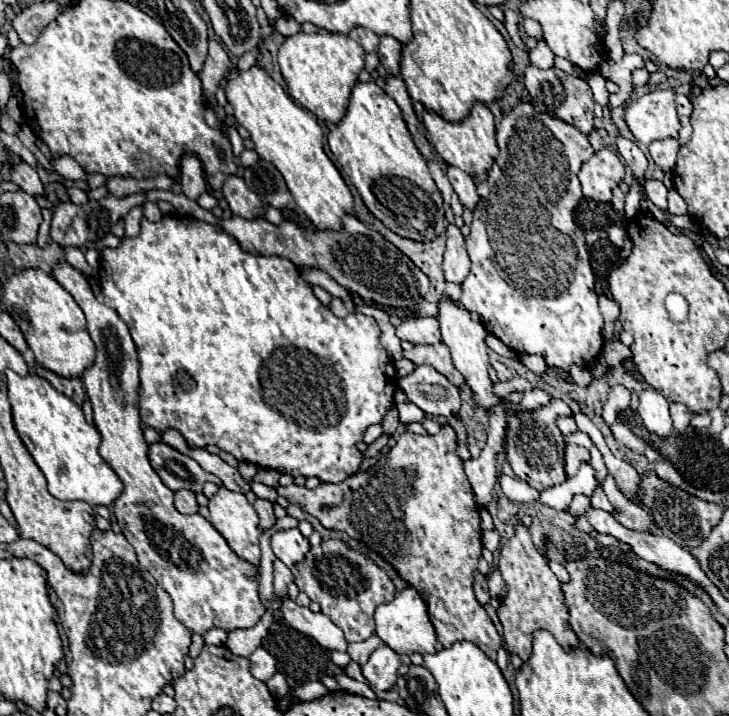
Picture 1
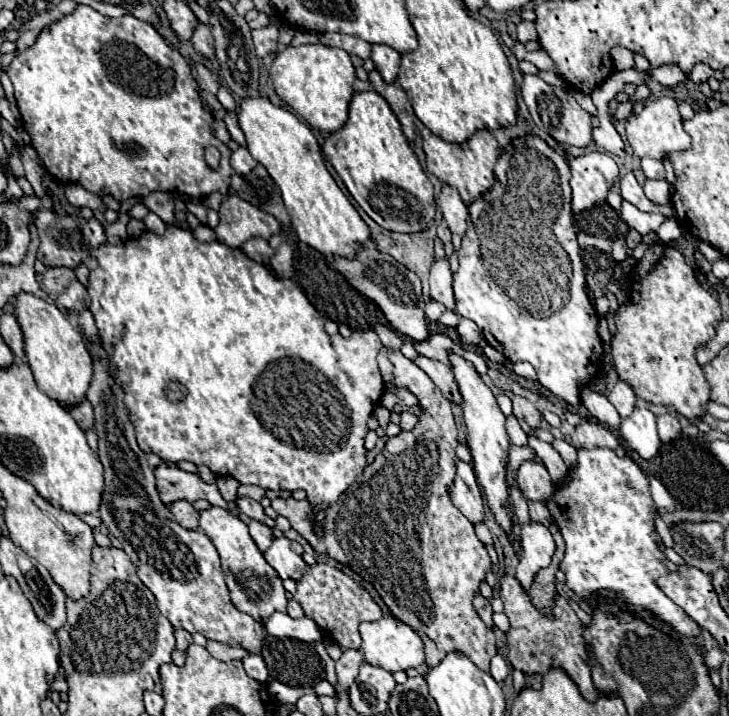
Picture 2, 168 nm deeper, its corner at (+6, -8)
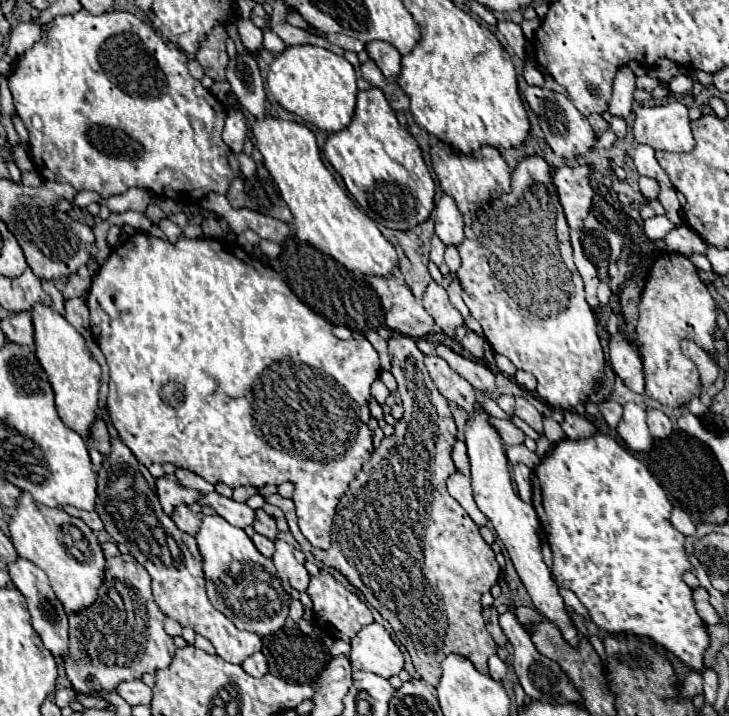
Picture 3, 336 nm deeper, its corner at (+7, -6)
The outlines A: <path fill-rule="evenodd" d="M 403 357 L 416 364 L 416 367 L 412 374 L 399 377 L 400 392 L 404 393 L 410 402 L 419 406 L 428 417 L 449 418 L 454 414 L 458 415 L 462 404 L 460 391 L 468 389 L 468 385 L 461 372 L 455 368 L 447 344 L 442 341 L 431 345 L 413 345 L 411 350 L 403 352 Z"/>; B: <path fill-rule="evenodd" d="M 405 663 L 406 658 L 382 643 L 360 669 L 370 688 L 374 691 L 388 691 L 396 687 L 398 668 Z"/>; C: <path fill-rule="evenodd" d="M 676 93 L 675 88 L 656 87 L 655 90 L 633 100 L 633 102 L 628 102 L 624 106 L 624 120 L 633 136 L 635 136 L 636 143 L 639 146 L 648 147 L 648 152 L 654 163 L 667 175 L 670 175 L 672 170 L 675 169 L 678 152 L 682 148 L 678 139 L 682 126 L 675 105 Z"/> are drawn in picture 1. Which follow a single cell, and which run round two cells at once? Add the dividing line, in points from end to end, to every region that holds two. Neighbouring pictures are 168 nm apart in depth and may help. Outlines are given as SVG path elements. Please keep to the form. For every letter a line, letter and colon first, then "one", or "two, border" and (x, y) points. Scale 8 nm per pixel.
A: two, border (416, 365), (423, 363), (432, 365), (460, 390)
B: one
C: two, border (677, 137), (656, 139), (647, 146)

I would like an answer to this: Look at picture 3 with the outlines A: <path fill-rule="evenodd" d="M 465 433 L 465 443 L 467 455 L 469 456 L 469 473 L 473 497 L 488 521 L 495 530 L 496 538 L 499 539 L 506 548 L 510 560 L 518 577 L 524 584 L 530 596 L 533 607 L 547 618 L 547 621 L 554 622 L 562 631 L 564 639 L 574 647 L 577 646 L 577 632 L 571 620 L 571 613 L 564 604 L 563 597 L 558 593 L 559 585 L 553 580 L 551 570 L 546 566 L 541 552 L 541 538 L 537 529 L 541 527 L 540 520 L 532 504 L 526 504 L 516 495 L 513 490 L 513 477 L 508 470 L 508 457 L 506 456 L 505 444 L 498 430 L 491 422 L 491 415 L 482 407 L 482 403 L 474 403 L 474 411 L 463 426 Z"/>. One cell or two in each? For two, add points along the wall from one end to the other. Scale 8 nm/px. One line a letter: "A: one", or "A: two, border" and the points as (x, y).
A: one

